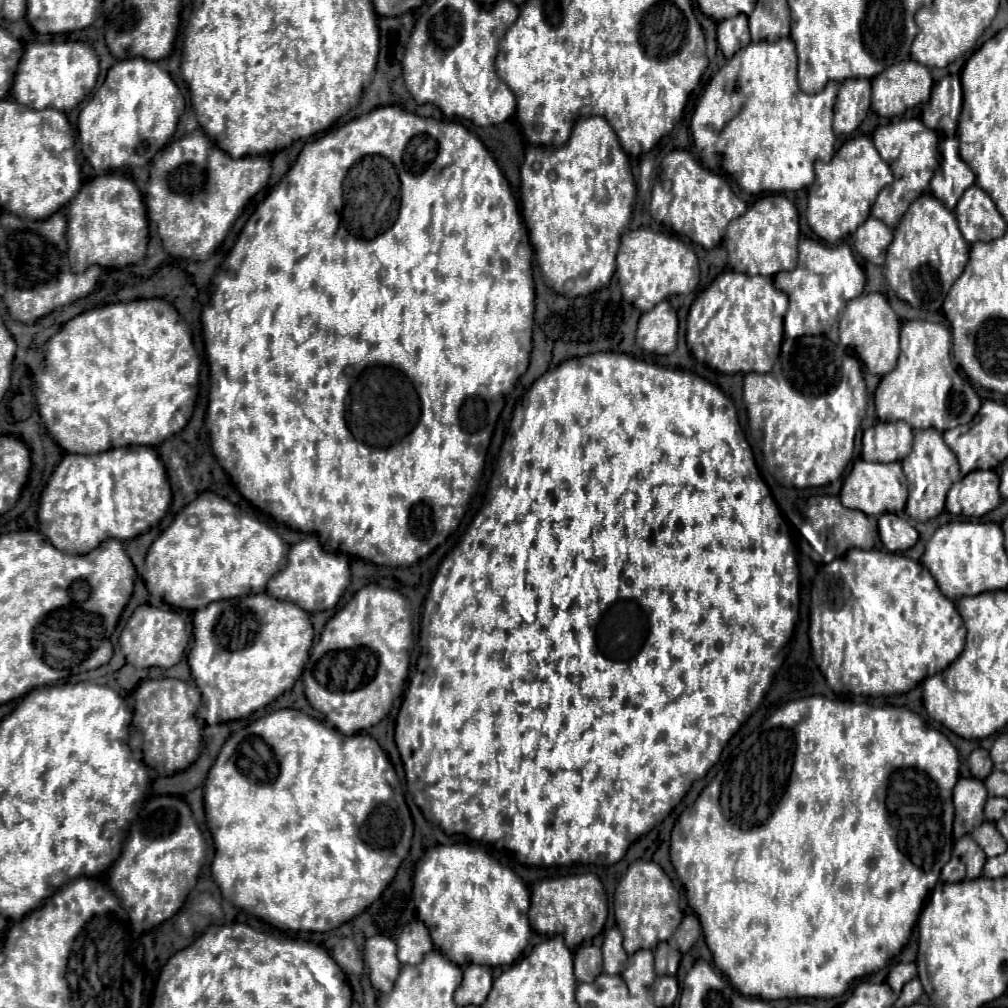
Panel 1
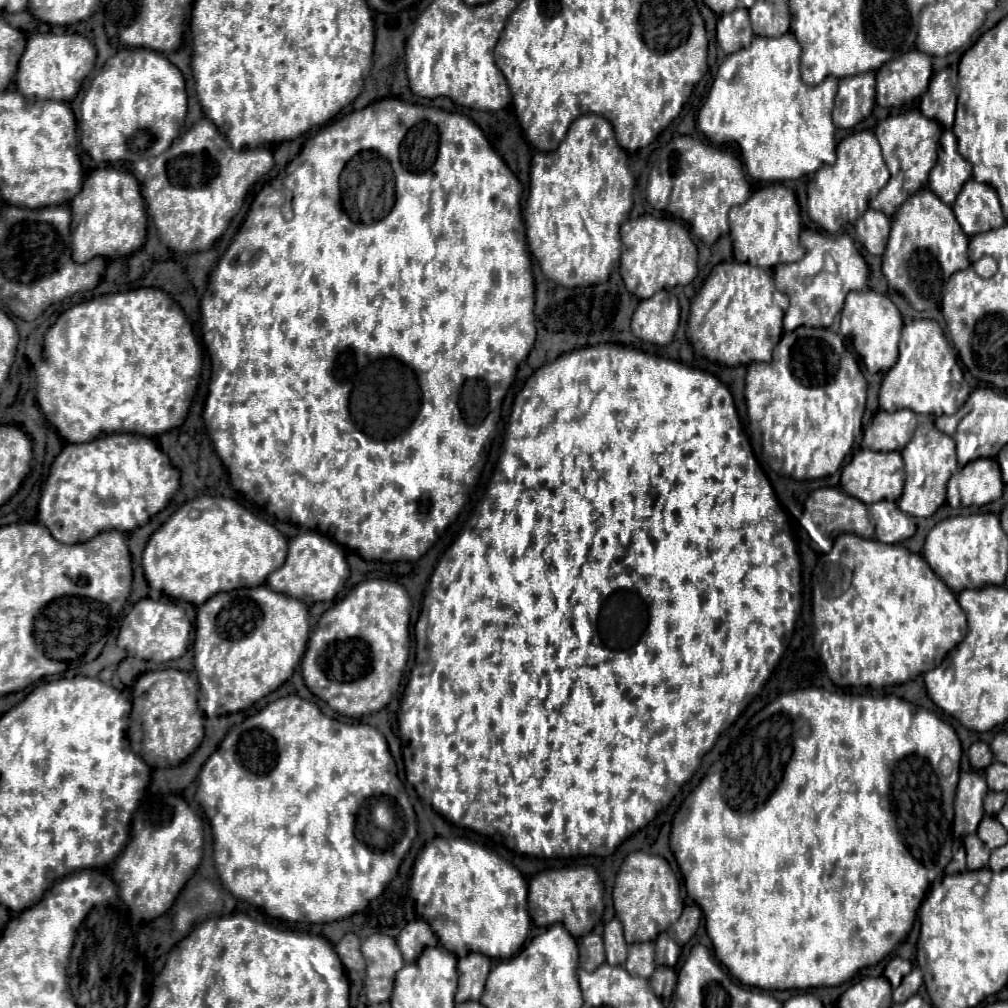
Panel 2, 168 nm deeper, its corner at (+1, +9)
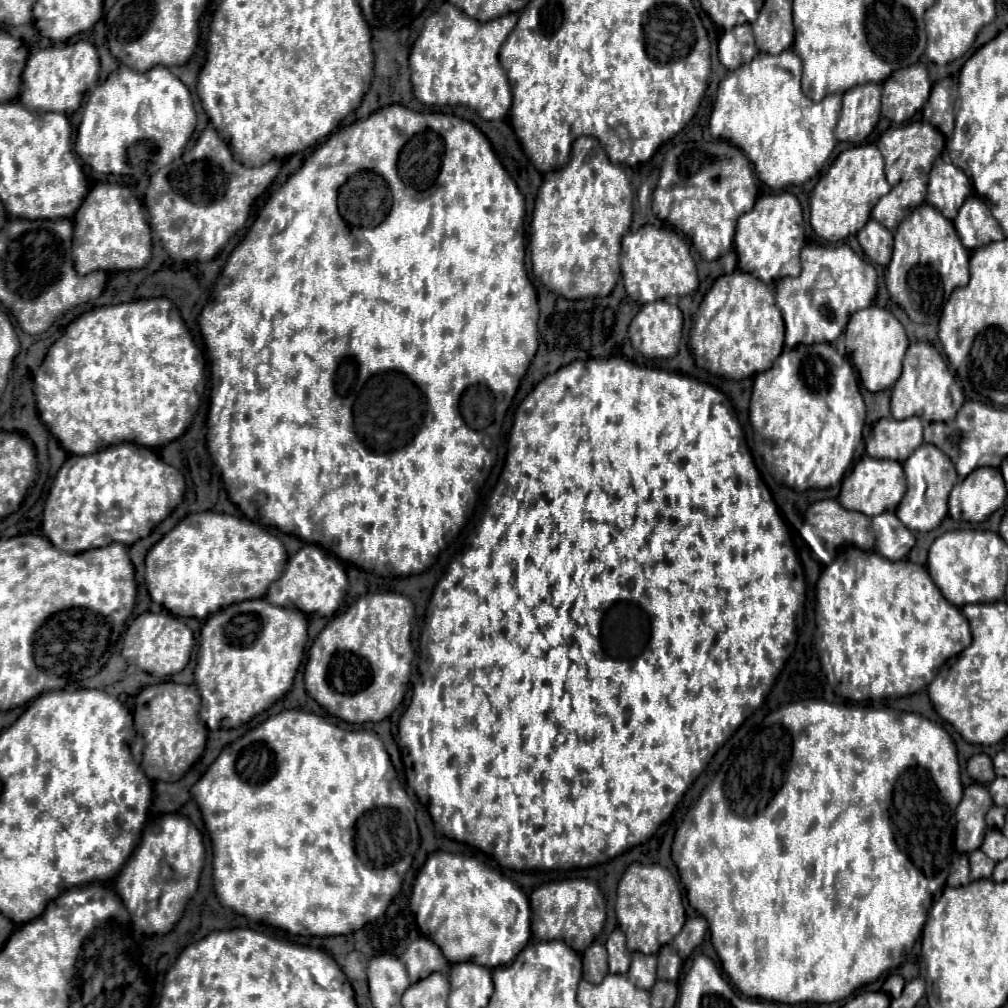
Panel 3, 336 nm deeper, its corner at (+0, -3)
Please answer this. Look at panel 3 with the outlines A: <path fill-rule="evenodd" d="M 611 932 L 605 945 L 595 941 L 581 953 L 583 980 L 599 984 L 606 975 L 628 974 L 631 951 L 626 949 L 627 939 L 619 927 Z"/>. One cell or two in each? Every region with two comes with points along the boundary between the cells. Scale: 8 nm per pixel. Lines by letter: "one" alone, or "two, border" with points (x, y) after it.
A: two, border (605, 945), (606, 959), (609, 973)

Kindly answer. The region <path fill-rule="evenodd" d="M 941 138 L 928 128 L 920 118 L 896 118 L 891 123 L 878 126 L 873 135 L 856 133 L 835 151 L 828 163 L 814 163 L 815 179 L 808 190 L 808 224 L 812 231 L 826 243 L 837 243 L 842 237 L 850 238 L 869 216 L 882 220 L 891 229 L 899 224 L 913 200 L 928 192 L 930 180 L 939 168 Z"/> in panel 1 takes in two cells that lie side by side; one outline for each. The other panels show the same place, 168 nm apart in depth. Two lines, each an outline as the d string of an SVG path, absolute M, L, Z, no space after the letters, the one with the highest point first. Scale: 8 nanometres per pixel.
M920 118L892 119L891 123L878 126L873 131L872 137L880 157L888 162L892 173L894 173L894 180L892 184L881 190L870 212L871 216L882 220L891 229L895 229L912 201L919 198L922 193L928 192L930 180L935 176L935 172L940 166L939 143L941 138Z
M856 133L853 137L849 136L847 141L840 146L840 149L835 151L834 157L828 163L821 161L814 163L814 172L814 183L810 185L810 190L808 190L808 214L806 214L806 218L808 218L811 230L816 232L819 238L826 241L828 245L837 243L842 237L850 238L858 227L871 216L870 209L881 190L892 184L894 180L894 173L892 173L888 162L880 157L876 145L873 144L873 137L861 133Z

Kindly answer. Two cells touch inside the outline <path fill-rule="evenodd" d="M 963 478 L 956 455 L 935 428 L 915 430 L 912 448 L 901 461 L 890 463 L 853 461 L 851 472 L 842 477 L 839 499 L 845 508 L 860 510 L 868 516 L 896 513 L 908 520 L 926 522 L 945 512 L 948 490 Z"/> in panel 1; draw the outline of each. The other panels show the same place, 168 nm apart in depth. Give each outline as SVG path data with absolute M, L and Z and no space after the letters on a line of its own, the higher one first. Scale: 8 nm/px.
M935 428L915 430L912 448L909 454L901 460L908 485L908 498L904 516L908 520L926 522L937 518L945 512L945 502L948 490L954 482L963 478L956 455L945 443L943 433Z
M863 459L853 461L851 472L842 477L843 485L839 499L845 508L860 510L868 516L879 516L885 513L904 515L908 498L908 485L901 461L890 463L866 462Z

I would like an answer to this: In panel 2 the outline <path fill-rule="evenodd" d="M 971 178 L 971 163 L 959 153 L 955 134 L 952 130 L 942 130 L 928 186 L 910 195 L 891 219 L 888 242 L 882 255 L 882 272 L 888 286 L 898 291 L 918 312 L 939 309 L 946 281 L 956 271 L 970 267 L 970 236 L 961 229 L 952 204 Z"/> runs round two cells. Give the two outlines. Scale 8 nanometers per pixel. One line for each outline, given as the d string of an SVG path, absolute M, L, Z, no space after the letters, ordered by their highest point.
M942 130L936 164L928 177L928 188L943 203L952 206L963 185L972 178L971 163L959 153L952 130Z
M928 187L910 195L891 220L887 246L882 255L882 272L888 281L888 286L898 291L909 302L910 307L918 312L939 309L946 281L956 271L970 267L968 257L970 236L967 236L961 229L952 211L952 206L943 203Z

